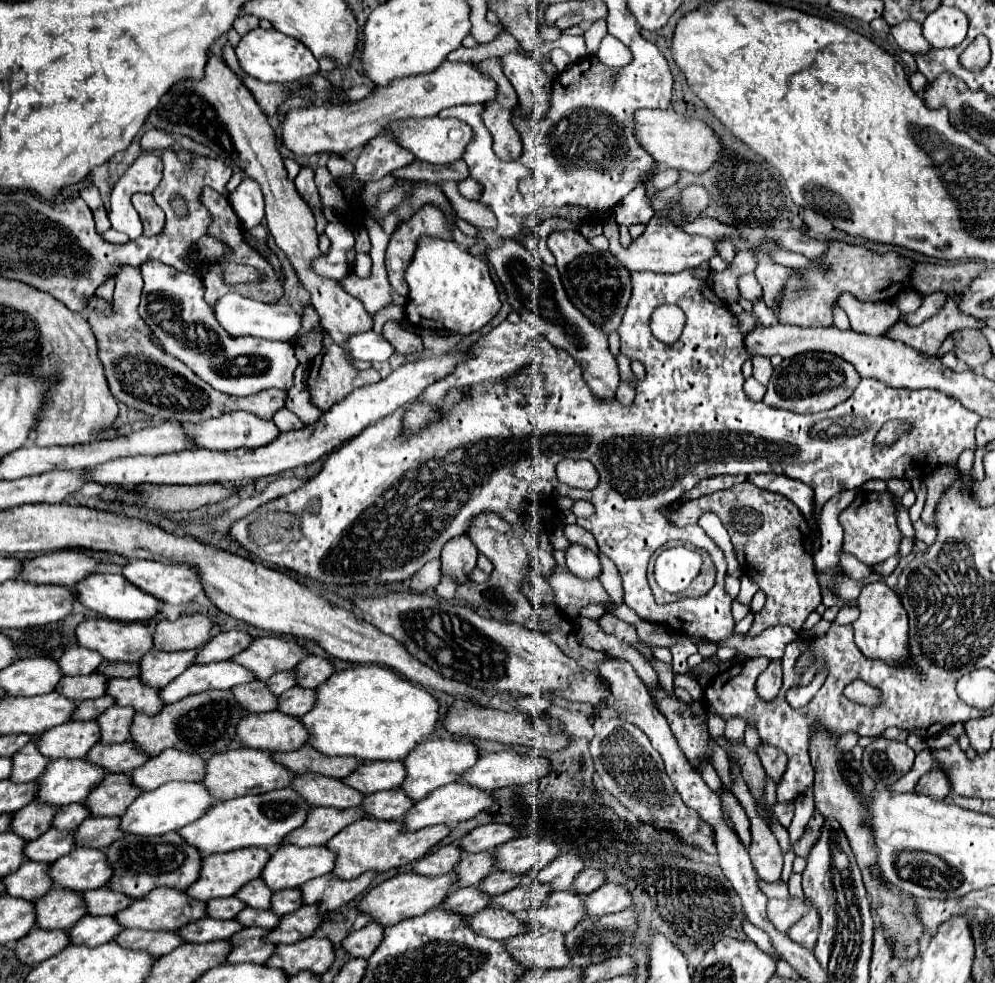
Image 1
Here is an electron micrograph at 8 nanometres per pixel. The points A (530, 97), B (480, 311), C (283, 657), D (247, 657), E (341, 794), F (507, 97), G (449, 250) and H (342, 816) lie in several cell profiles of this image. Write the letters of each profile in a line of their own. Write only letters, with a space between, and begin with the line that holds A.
A
B G
C D
E
F
H

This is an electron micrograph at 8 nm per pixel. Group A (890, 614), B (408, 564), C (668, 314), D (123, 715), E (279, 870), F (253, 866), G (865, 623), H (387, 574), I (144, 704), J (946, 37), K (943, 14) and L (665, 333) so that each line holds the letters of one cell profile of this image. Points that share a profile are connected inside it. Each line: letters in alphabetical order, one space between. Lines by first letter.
A G
B H
C L
D
E
F
I
J K

